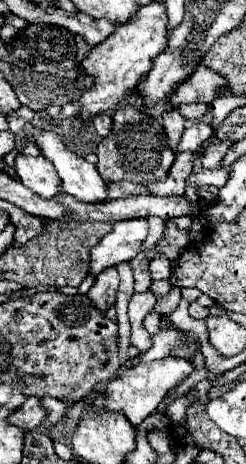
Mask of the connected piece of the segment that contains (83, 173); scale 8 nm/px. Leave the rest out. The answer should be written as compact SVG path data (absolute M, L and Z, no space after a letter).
M40 127L30 129L32 141L40 147L42 155L54 163L64 187L62 191L78 197L78 201L96 203L106 201L106 183L98 175L96 167L84 157L72 153L62 143L60 135L54 131L44 131Z

